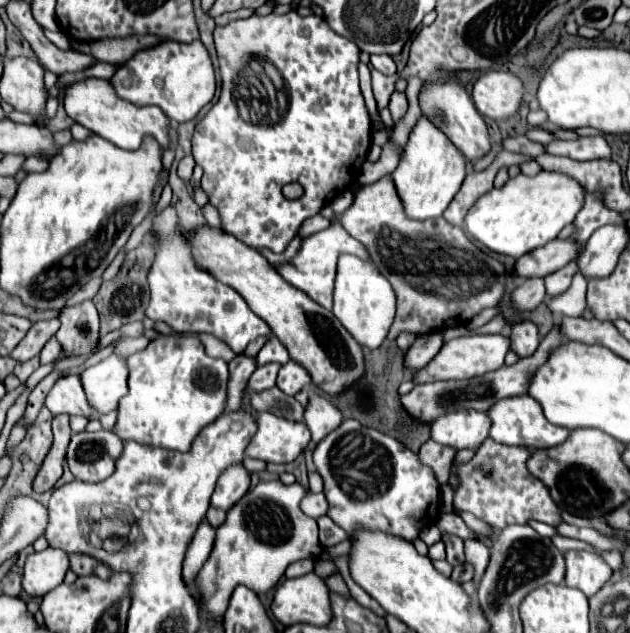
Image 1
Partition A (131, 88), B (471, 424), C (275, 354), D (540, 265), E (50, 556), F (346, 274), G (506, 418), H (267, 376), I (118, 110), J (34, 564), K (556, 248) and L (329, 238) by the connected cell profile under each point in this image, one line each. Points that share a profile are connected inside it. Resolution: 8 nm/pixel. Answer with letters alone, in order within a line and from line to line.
A
B
C
D K
E J
F
G
H
I
L

